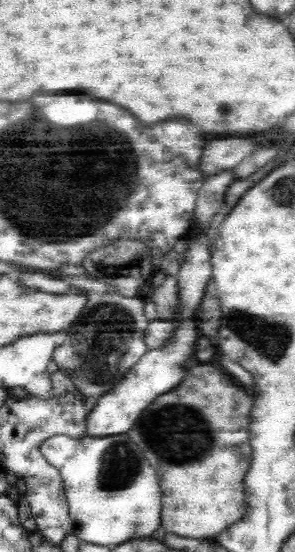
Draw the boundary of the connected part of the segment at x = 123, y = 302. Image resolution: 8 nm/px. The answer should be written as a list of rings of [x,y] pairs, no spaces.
[[[86,290],[85,295],[87,295],[87,304],[83,306],[83,310],[81,310],[77,318],[72,322],[69,330],[67,330],[69,338],[66,338],[66,342],[54,350],[52,360],[57,363],[58,370],[66,374],[67,344],[73,344],[75,356],[79,360],[79,368],[75,370],[75,376],[79,376],[79,378],[73,378],[73,374],[71,374],[71,376],[68,376],[69,379],[79,389],[79,392],[83,392],[85,396],[100,397],[106,394],[107,391],[110,391],[149,350],[145,344],[146,340],[144,336],[150,320],[144,315],[143,305],[145,300],[139,296],[137,298],[129,298],[117,292],[95,294],[93,291],[88,290]]]

